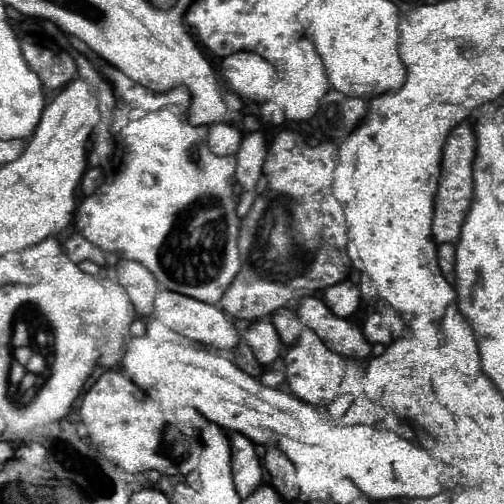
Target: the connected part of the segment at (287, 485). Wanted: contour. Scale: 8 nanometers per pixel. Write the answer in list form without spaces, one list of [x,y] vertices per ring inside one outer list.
[[[274,443],[268,445],[266,457],[264,457],[264,467],[268,469],[268,473],[272,475],[272,485],[274,489],[286,499],[286,501],[296,501],[300,487],[296,483],[296,471],[292,461],[280,451],[276,449]]]

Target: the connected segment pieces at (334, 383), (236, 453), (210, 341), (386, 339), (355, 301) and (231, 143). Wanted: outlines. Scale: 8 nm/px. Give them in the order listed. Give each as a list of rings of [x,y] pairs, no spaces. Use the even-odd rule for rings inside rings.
[[[302,329],[298,341],[290,347],[286,355],[286,377],[288,377],[292,393],[298,399],[312,405],[326,405],[336,397],[336,389],[342,381],[344,371],[346,371],[346,365],[342,357],[330,351],[312,329]]]
[[[228,433],[232,451],[232,475],[238,495],[248,497],[262,483],[262,467],[254,443],[242,433]]]
[[[160,291],[156,295],[154,301],[154,315],[172,331],[188,337],[190,341],[208,345],[208,347],[216,347],[216,349],[234,349],[240,343],[240,335],[234,327],[234,323],[226,317],[226,313],[214,305],[202,303],[198,299],[186,297],[182,293],[174,293],[174,291]]]
[[[374,313],[368,317],[366,325],[364,325],[364,335],[370,343],[382,343],[382,345],[390,345],[392,337],[390,337],[390,331],[382,325],[380,321],[380,313]]]
[[[340,281],[324,291],[324,303],[338,317],[348,317],[360,305],[360,289],[350,281]]]
[[[214,123],[208,129],[208,145],[214,155],[234,155],[240,147],[242,135],[228,123]]]

